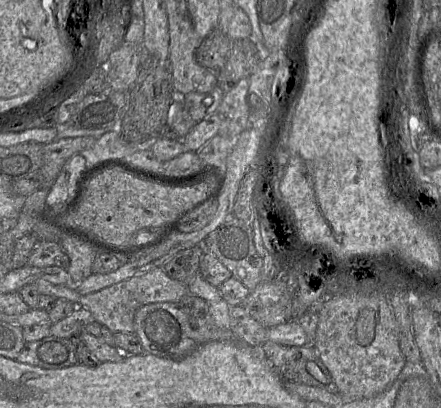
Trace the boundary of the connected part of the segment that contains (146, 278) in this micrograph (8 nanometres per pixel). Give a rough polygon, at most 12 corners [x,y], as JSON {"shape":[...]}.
{"shape":[[162,267],[87,295],[72,284],[32,285],[88,309],[112,333],[135,333],[140,307],[178,302],[187,284]]}

